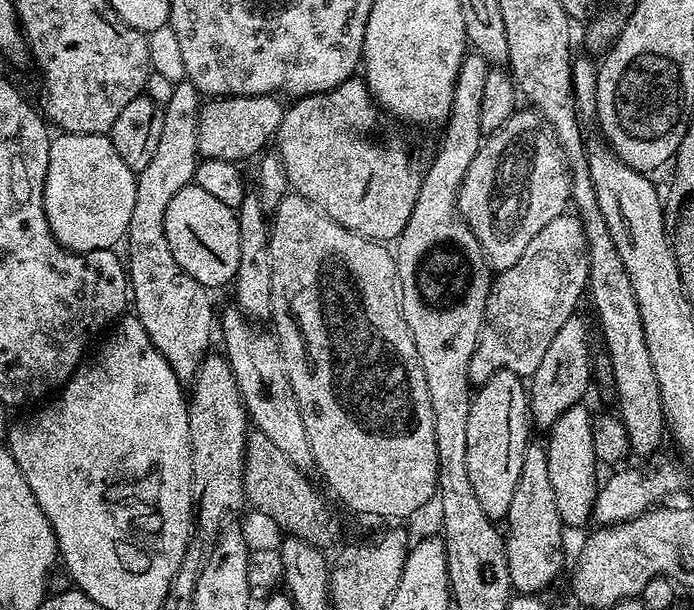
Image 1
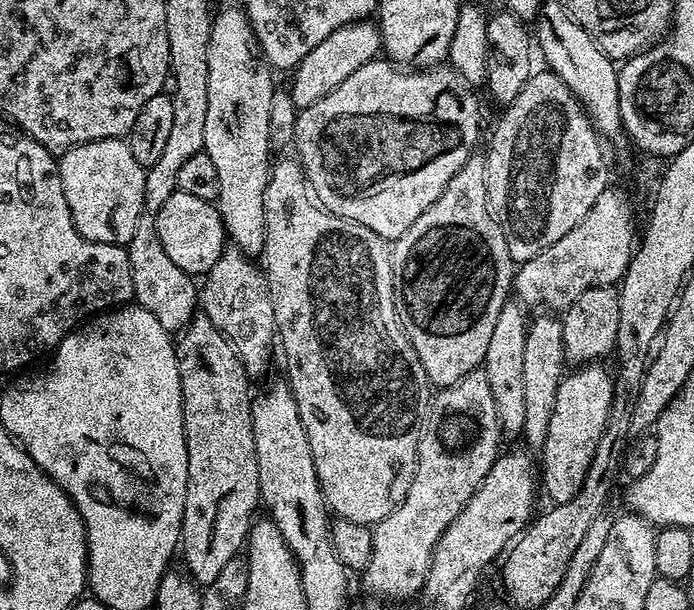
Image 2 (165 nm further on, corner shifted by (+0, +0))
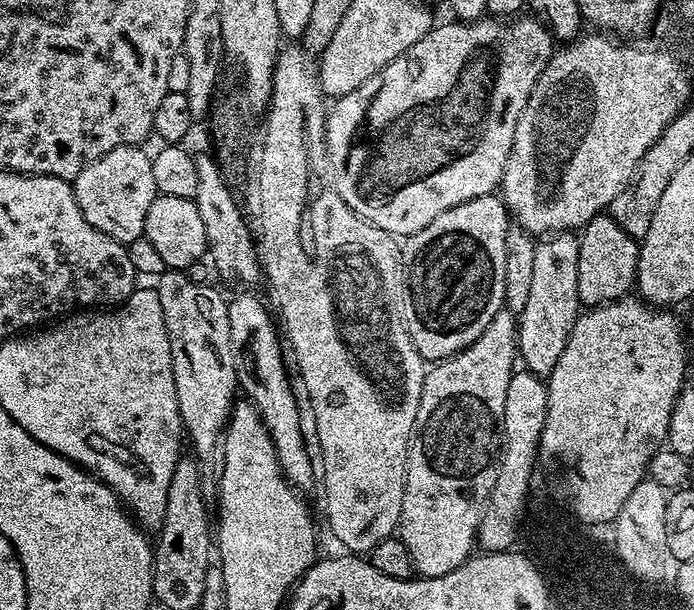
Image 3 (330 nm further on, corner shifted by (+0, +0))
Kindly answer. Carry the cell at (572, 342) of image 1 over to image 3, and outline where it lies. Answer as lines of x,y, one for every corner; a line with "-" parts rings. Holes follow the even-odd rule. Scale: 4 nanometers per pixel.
601,214
584,225
578,239
578,298
581,305
599,306
627,297
636,283
640,253
637,237
630,235
611,215

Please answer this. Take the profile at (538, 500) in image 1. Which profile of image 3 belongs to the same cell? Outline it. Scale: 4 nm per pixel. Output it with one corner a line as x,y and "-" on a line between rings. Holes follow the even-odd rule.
571,231
553,234
547,238
541,239
536,245
536,253
534,254
534,275
532,285
530,286
530,294
526,298
526,306
518,313
518,356
522,361
523,367
534,373
535,376
547,378
554,370
554,366
558,366
558,358
562,358
562,350
566,350
566,342
570,338
570,330
574,330
576,319
582,314
582,305
578,298
578,254
580,253
579,239

